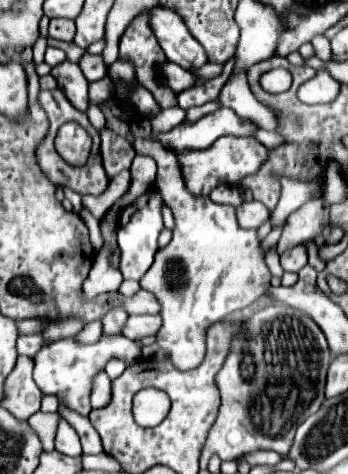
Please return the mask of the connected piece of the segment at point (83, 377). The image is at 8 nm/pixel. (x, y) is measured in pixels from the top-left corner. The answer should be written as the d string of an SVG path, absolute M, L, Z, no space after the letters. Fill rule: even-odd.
M102 334L100 340L96 344L80 344L74 336L70 338L62 338L46 348L42 348L36 356L34 356L34 382L38 384L38 388L42 390L42 394L54 394L60 400L64 400L72 410L78 412L86 408L86 412L90 412L90 378L94 378L94 372L98 372L98 368L104 368L106 362L110 358L122 358L128 366L134 364L142 352L140 348L124 338L124 336L108 336Z

